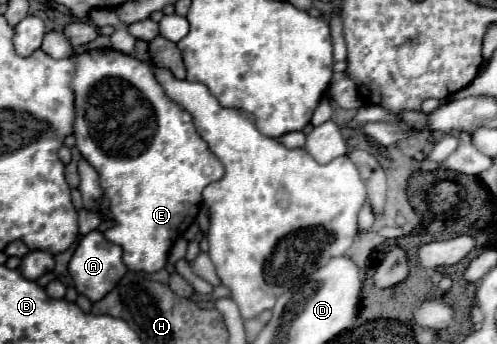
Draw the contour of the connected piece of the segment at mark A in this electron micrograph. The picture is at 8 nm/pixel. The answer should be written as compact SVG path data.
M91 231L91 233L83 235L83 239L79 241L79 245L69 261L69 273L75 281L77 293L83 293L91 301L103 299L127 271L127 267L123 267L121 255L123 255L123 249L115 243L109 243L101 231Z

